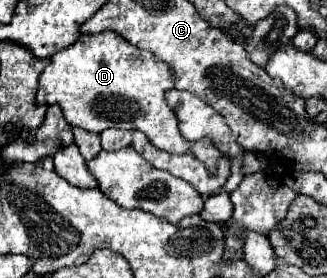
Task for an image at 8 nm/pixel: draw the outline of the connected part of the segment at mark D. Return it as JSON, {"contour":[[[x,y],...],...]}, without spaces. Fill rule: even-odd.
{"contour":[[[104,31],[82,35],[76,43],[50,57],[50,63],[40,73],[36,105],[60,105],[72,127],[84,127],[94,133],[108,127],[142,131],[158,149],[168,153],[192,151],[210,171],[214,171],[216,161],[222,155],[210,139],[186,141],[180,135],[176,115],[164,99],[164,93],[172,87],[172,71],[166,63],[156,61],[150,51],[130,45],[116,33]]]}

